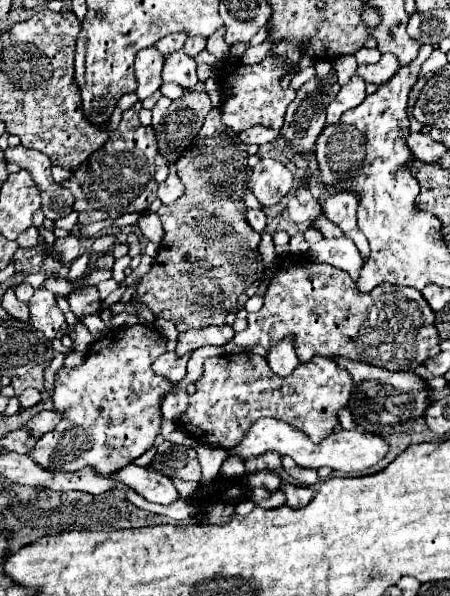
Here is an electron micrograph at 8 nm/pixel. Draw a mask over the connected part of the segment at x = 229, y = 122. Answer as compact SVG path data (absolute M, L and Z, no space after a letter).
M271 57L263 59L261 63L253 67L239 67L235 81L223 81L223 75L221 75L219 79L223 85L223 93L225 93L225 99L221 101L221 107L223 107L221 121L235 133L241 133L253 125L265 125L265 127L279 131L283 125L285 109L295 97L293 89L279 87L281 77L283 77L283 63L281 59L273 61Z

